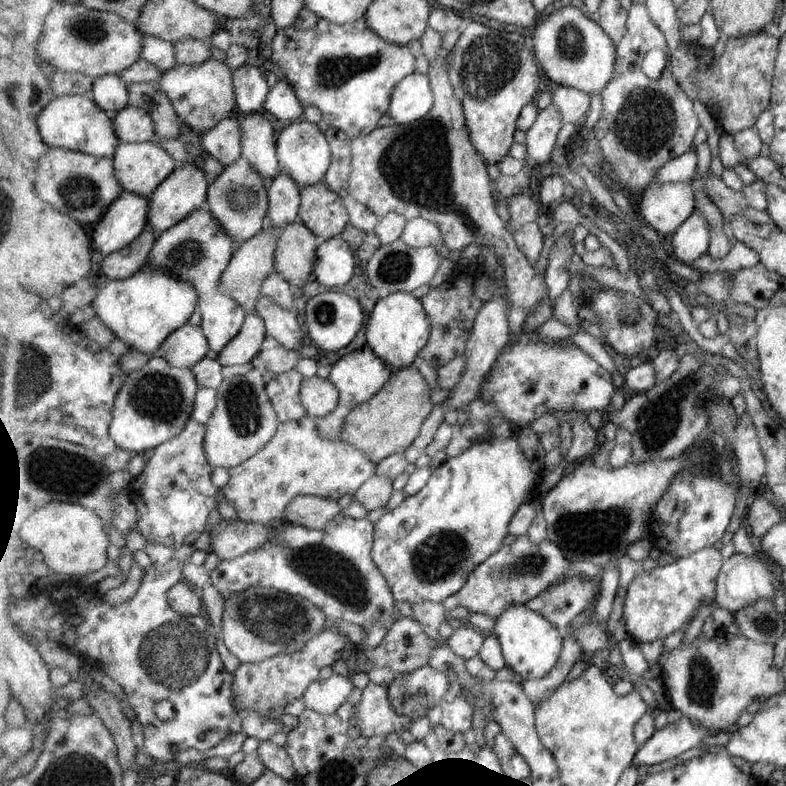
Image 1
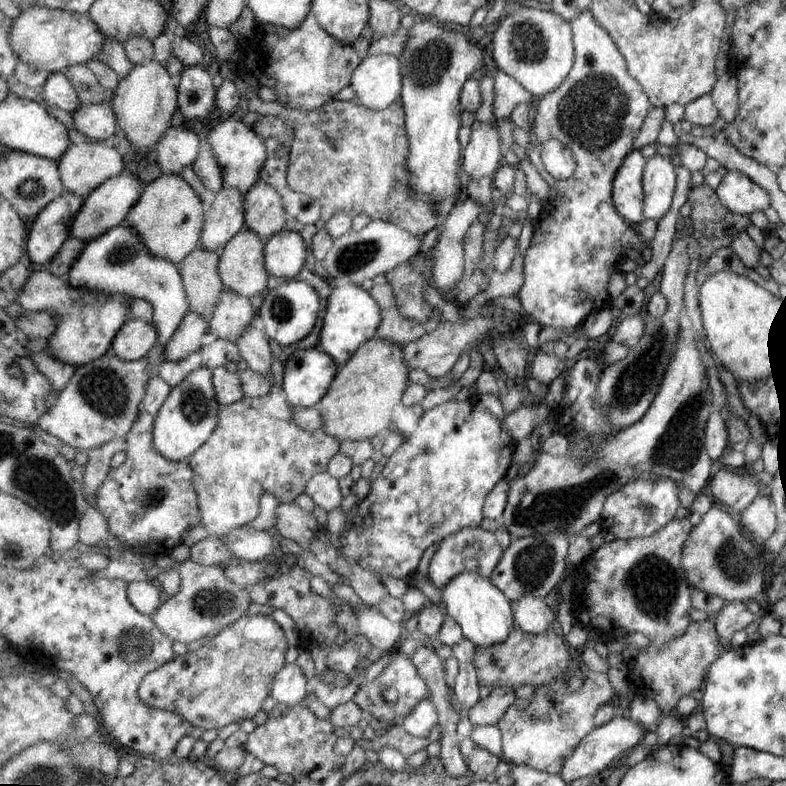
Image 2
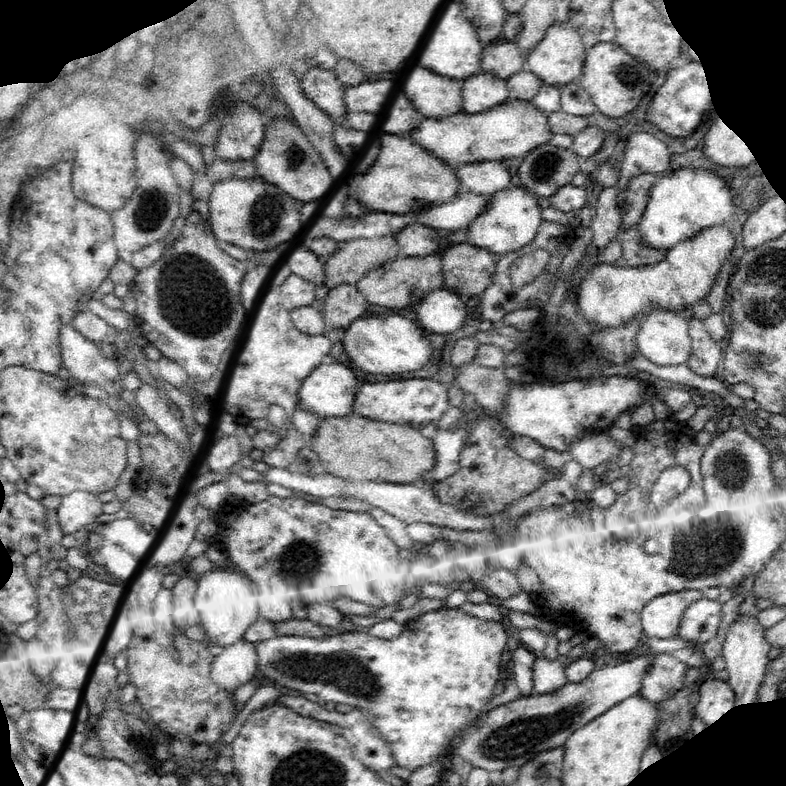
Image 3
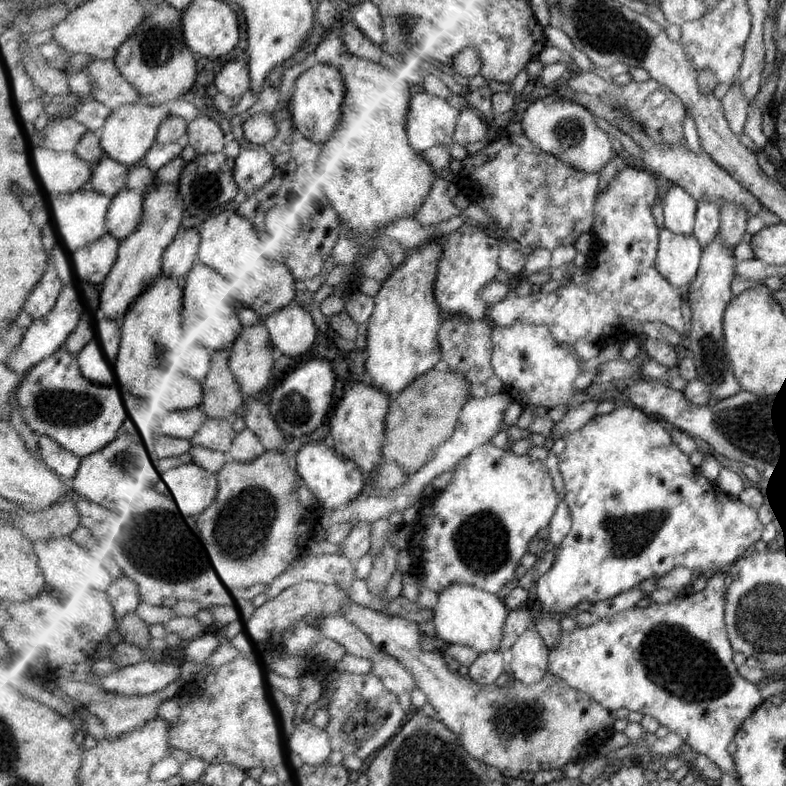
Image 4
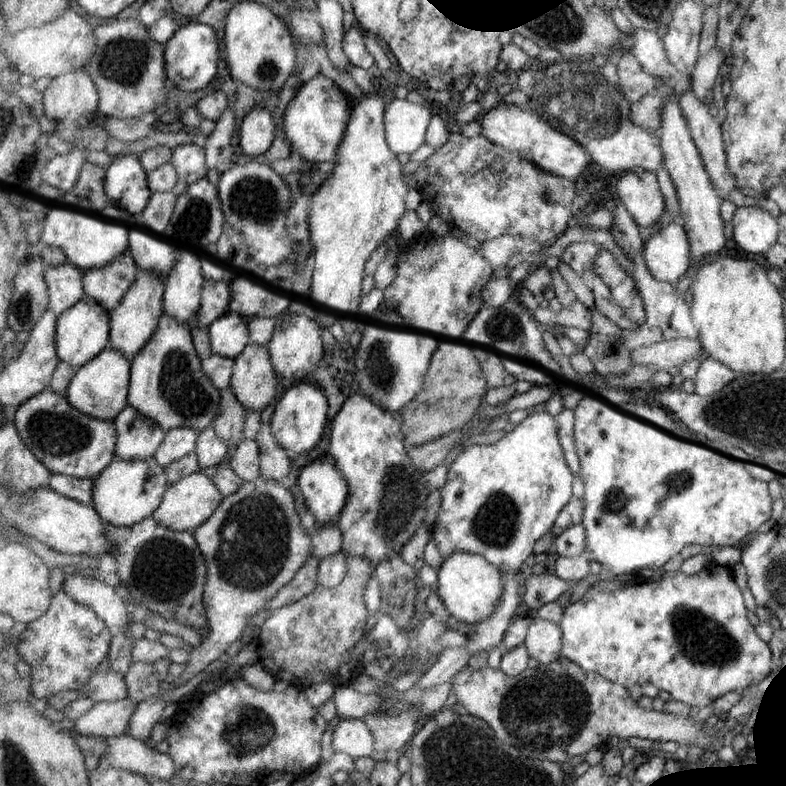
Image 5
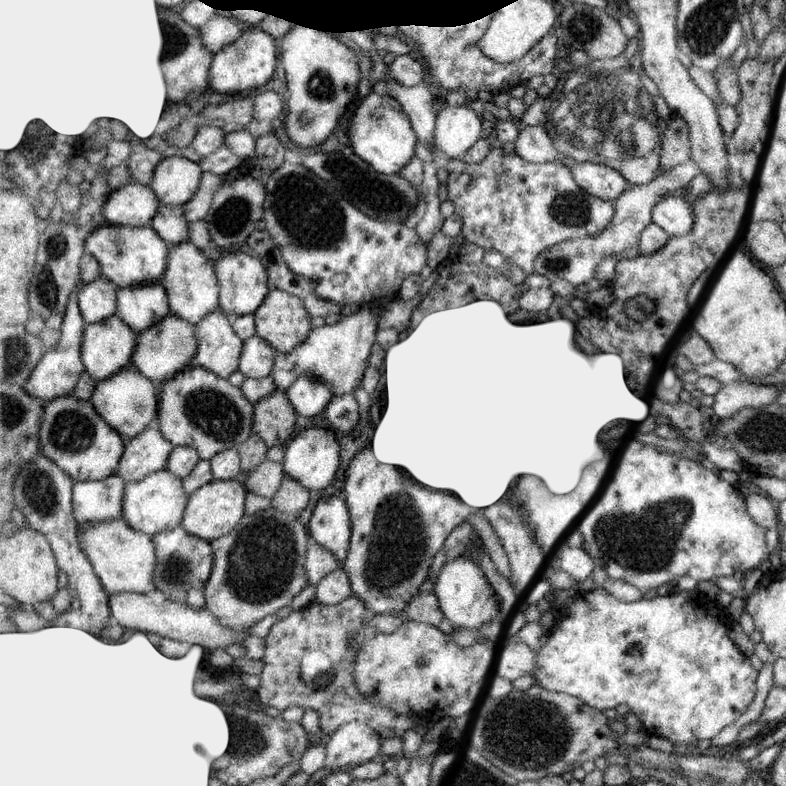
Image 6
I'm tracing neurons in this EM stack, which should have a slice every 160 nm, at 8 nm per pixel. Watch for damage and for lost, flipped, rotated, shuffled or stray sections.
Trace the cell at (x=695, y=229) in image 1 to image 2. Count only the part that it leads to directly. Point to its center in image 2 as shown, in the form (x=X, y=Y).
(x=660, y=181)

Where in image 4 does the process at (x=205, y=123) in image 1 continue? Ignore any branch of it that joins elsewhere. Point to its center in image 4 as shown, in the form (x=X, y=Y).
(x=142, y=256)

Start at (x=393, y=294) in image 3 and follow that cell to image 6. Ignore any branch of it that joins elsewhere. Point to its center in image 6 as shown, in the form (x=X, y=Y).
(x=275, y=419)

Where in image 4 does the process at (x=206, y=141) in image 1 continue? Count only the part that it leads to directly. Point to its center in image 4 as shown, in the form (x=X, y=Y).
(x=181, y=257)

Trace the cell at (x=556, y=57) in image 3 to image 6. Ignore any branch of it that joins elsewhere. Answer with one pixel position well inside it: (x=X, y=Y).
(x=175, y=181)

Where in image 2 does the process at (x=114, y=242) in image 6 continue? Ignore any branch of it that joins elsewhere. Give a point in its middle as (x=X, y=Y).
(x=20, y=124)

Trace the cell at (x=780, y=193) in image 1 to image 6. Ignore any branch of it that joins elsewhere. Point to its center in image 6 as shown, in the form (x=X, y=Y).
(x=765, y=240)

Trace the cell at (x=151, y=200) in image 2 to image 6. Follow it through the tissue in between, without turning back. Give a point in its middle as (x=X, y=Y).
(x=202, y=410)

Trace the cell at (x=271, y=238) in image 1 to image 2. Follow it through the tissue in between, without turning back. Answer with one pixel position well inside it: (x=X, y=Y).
(x=200, y=270)

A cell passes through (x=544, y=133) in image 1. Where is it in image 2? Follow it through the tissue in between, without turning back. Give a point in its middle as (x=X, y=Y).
(x=483, y=158)

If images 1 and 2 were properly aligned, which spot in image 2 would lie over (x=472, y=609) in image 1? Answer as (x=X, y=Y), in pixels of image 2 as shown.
(x=428, y=594)

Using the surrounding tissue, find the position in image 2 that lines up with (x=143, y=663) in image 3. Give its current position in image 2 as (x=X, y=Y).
(x=480, y=687)

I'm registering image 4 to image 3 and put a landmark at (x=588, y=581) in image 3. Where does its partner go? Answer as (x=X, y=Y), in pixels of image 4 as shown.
(x=602, y=311)

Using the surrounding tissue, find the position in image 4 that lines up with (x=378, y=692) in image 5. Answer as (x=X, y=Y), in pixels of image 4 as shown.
(x=350, y=692)

